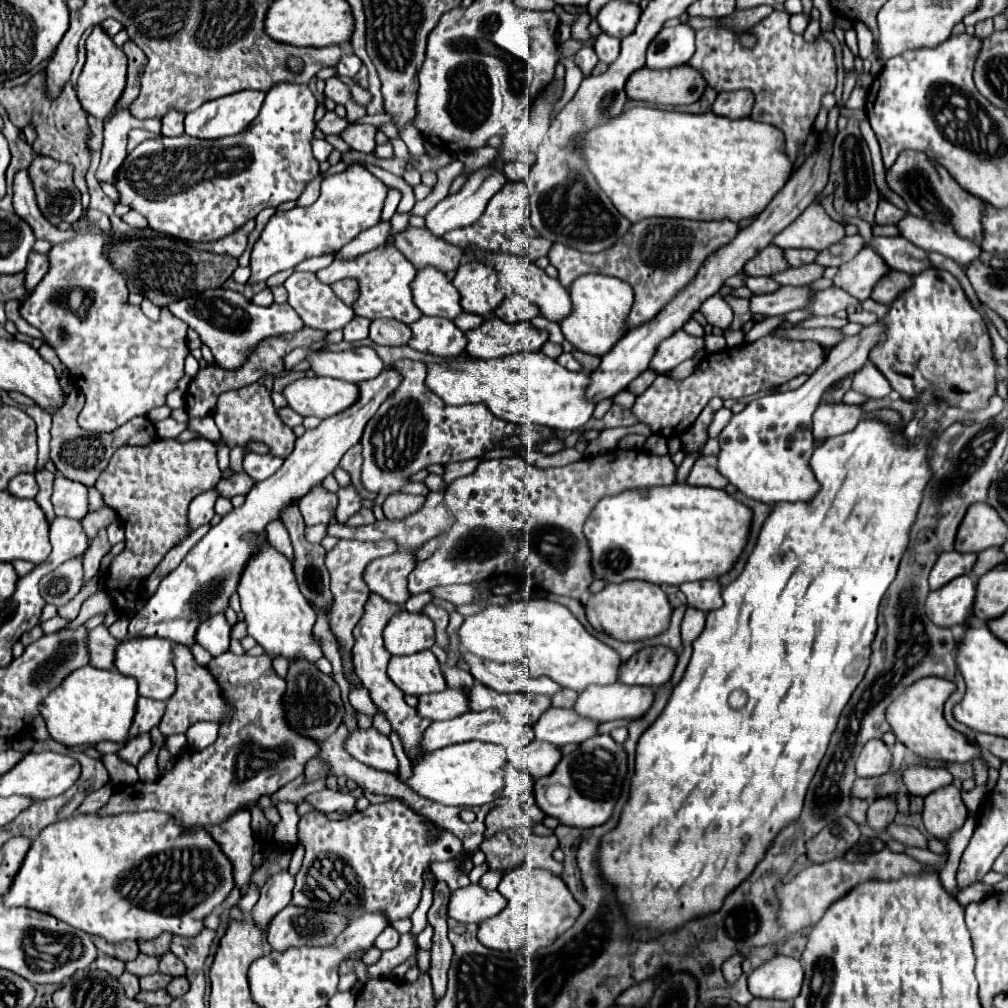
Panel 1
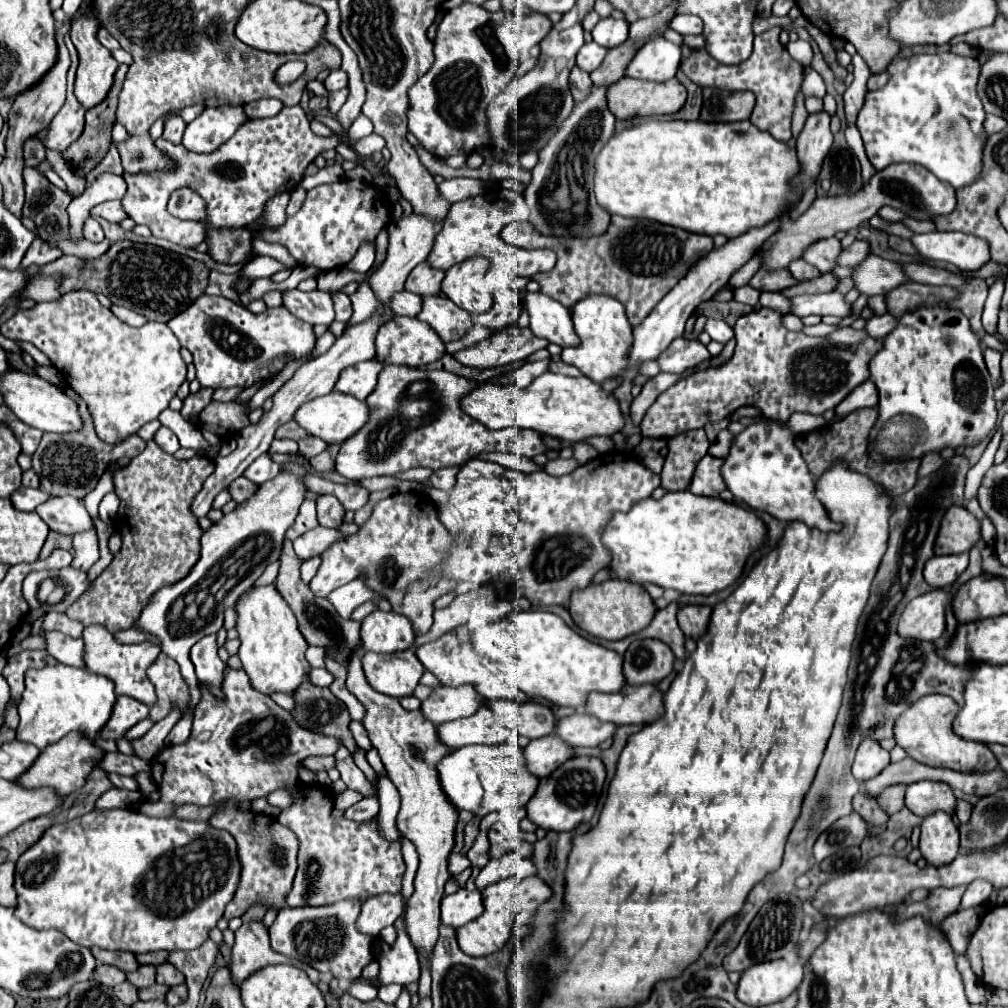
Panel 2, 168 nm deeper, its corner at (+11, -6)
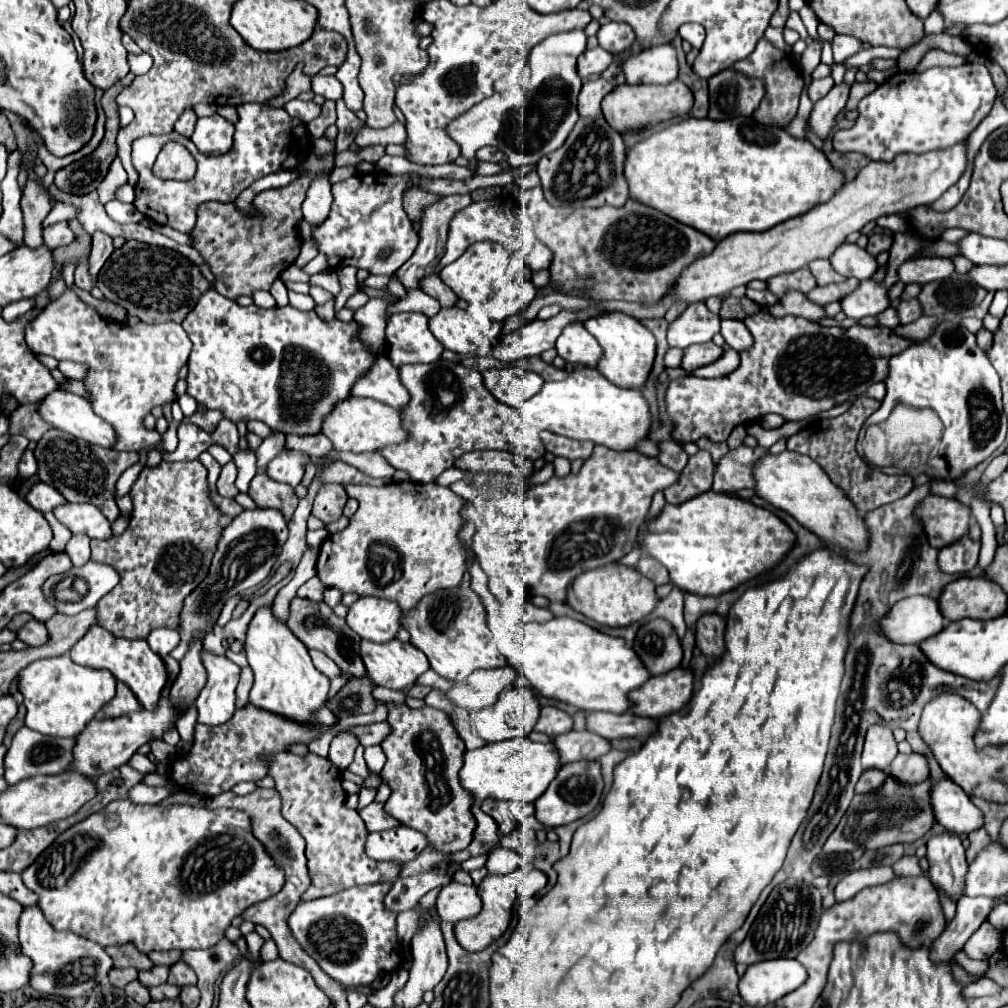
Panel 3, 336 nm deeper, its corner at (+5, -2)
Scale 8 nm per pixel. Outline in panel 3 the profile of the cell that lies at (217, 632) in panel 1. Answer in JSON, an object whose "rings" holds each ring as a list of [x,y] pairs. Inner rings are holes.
{"rings":[[[202,649],[202,663],[206,667],[206,685],[196,699],[198,721],[206,725],[222,725],[236,709],[240,667],[228,657],[214,655],[208,649]]]}

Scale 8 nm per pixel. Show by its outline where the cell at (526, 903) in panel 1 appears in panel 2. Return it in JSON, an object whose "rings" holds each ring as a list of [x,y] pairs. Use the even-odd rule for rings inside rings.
{"rings":[[[538,875],[524,877],[524,879],[508,877],[494,885],[488,885],[486,889],[482,889],[484,913],[478,919],[456,929],[456,939],[458,939],[460,949],[472,957],[484,957],[484,955],[498,951],[510,939],[514,925],[516,925],[516,917],[518,917],[518,927],[528,931],[534,911],[538,909],[538,905],[548,901],[550,893],[552,893],[550,887]]]}

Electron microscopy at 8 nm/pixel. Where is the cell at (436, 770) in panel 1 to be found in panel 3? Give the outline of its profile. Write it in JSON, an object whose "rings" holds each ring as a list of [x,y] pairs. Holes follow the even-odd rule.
{"rings":[[[528,737],[508,739],[500,743],[488,743],[464,753],[464,765],[460,769],[460,783],[472,795],[476,803],[486,799],[506,801],[536,801],[560,769],[558,751],[552,743],[534,743]]]}

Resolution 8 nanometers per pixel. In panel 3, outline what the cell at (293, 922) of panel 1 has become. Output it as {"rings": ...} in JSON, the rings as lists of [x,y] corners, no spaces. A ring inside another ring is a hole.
{"rings":[[[392,883],[352,887],[330,897],[300,901],[288,917],[288,927],[300,947],[340,985],[370,985],[380,973],[390,973],[402,963],[402,947],[396,939],[396,915],[386,911],[382,899]]]}

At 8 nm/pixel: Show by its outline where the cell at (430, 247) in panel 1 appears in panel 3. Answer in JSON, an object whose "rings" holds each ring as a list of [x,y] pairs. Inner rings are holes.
{"rings":[[[438,273],[428,275],[426,279],[422,279],[420,289],[422,289],[426,295],[430,295],[430,297],[438,299],[442,307],[450,307],[450,305],[454,305],[454,303],[456,303],[456,299],[458,299],[458,297],[454,295],[454,291],[452,291],[448,285],[444,285],[444,283],[442,283],[442,279],[438,277]]]}

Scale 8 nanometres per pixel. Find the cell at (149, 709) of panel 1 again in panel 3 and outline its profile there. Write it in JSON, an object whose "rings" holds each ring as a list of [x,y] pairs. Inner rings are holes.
{"rings":[[[118,683],[116,697],[110,703],[106,703],[106,707],[102,707],[96,719],[116,719],[116,717],[140,711],[140,709],[142,705],[138,705],[138,699],[134,699],[134,693],[124,683]]]}

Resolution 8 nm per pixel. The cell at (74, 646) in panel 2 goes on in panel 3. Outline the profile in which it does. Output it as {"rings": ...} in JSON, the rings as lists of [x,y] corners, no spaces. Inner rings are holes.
{"rings":[[[28,621],[22,629],[18,629],[18,639],[32,645],[32,647],[38,647],[38,645],[46,643],[46,639],[50,639],[50,637],[46,635],[46,625],[44,623]]]}

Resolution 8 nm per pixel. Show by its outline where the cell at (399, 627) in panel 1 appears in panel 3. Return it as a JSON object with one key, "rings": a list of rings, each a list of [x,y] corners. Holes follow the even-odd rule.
{"rings":[[[360,597],[348,611],[348,625],[362,637],[374,643],[396,639],[402,629],[402,609],[394,601],[378,597]]]}

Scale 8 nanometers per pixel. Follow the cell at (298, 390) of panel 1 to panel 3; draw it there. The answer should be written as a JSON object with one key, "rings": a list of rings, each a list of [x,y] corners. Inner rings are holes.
{"rings":[[[354,395],[336,403],[332,411],[326,413],[322,421],[322,433],[332,441],[336,451],[378,451],[384,445],[400,443],[408,437],[408,433],[400,425],[400,413],[394,407],[386,407],[386,403],[378,403],[376,399],[358,399]]]}

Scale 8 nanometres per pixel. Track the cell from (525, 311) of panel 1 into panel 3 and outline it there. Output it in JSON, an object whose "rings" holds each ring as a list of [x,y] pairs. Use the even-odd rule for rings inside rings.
{"rings":[[[518,277],[506,283],[504,287],[500,287],[494,293],[494,297],[484,305],[484,309],[492,321],[504,321],[524,311],[534,299],[534,295],[536,295],[536,287],[532,285],[532,281]]]}

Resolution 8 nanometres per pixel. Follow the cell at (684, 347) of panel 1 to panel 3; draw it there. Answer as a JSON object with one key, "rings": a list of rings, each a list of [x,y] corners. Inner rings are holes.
{"rings":[[[710,343],[704,345],[690,345],[684,349],[684,357],[682,357],[682,369],[686,371],[694,371],[698,367],[704,367],[708,363],[714,363],[718,357],[722,355],[722,347]]]}

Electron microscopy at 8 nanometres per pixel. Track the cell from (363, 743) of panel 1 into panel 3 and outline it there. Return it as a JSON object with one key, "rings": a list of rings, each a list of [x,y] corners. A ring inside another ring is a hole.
{"rings":[[[398,825],[388,831],[370,833],[366,841],[366,855],[376,861],[396,861],[402,865],[414,859],[426,845],[424,835],[410,827]]]}

